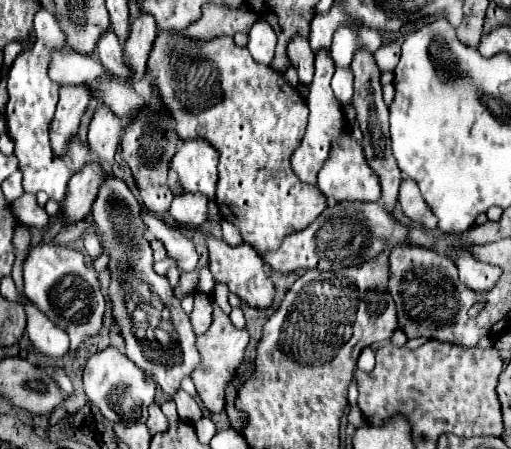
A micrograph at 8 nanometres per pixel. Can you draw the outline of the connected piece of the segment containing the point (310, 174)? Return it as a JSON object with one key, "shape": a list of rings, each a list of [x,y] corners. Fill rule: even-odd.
{"shape":[[[318,49],[316,51],[316,73],[314,73],[314,79],[308,87],[310,93],[306,97],[306,105],[310,109],[308,127],[306,127],[306,135],[304,135],[298,151],[294,151],[294,159],[292,159],[294,173],[306,183],[316,183],[316,175],[318,175],[322,163],[326,161],[326,155],[330,153],[330,143],[334,141],[334,135],[338,135],[338,131],[344,129],[344,121],[346,121],[344,113],[342,113],[342,105],[334,97],[334,91],[330,87],[330,79],[334,75],[334,69],[336,69],[336,65],[330,57],[330,51]]]}

